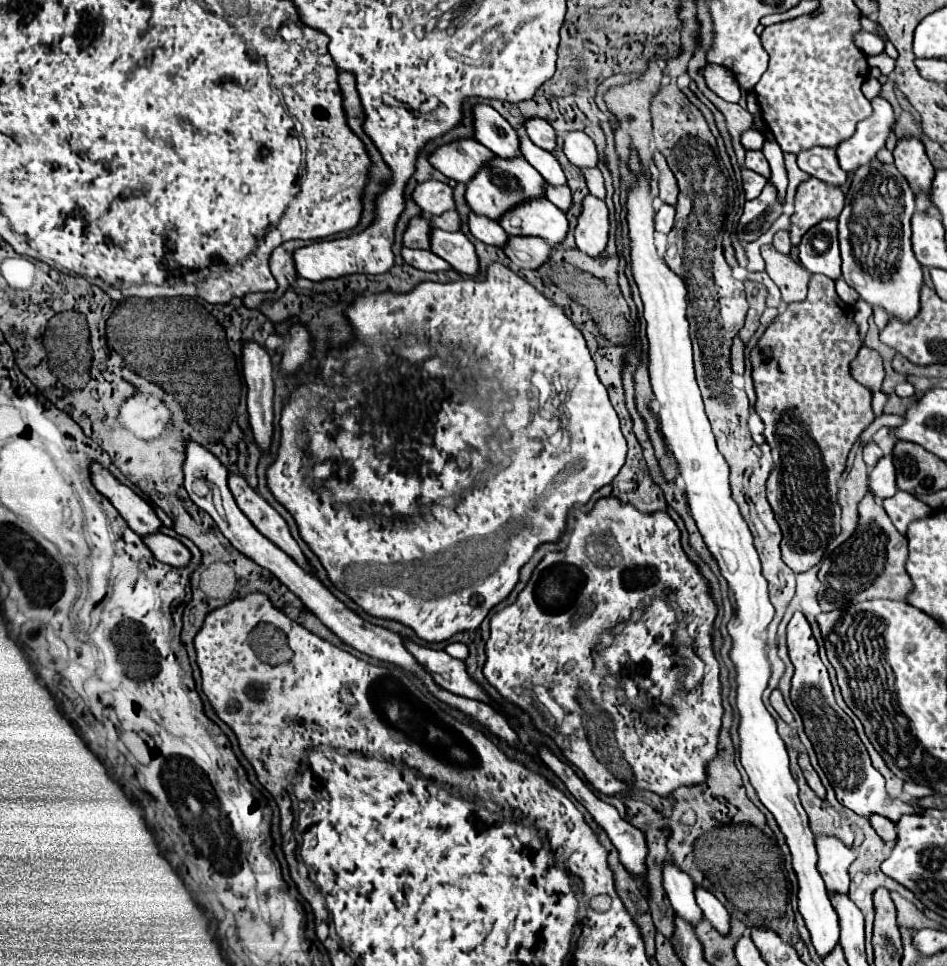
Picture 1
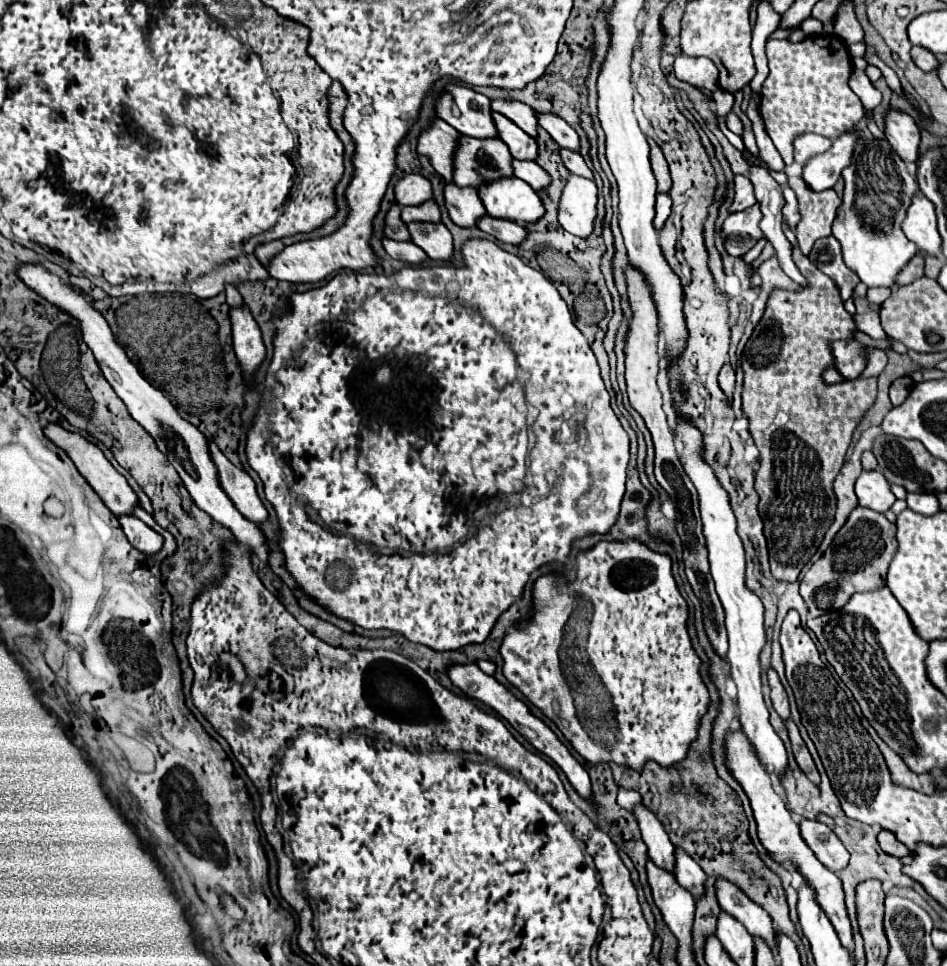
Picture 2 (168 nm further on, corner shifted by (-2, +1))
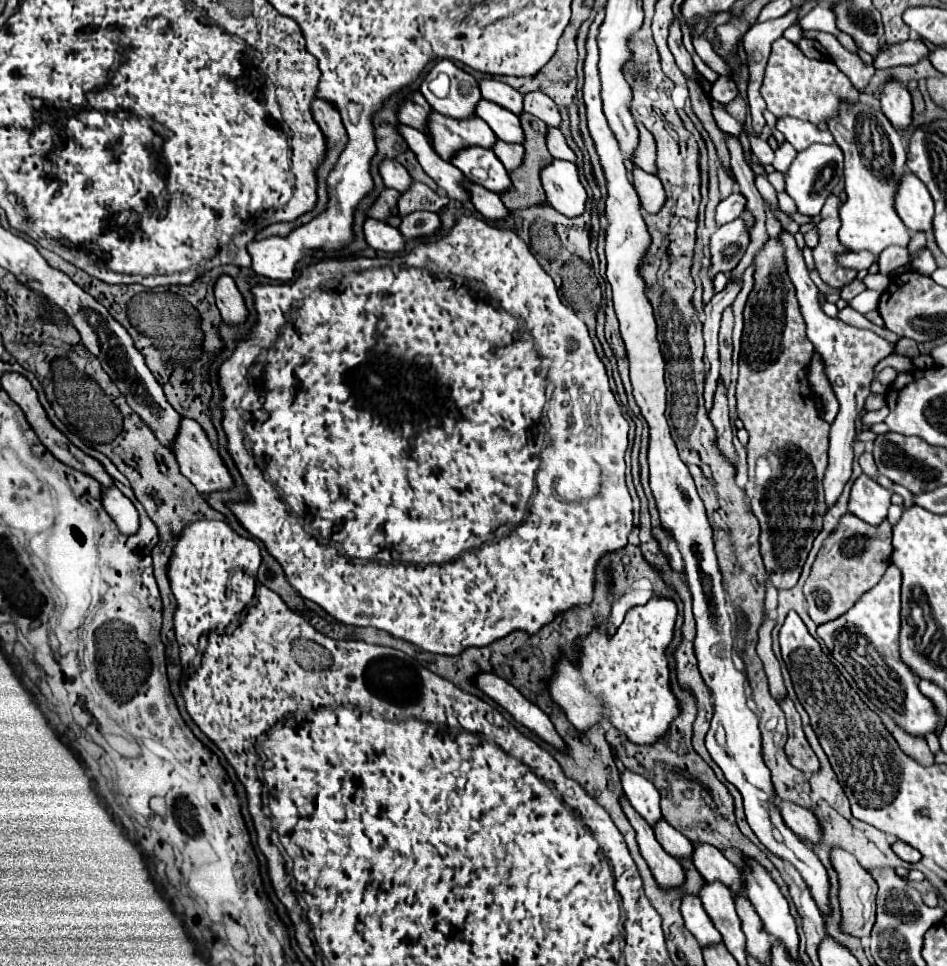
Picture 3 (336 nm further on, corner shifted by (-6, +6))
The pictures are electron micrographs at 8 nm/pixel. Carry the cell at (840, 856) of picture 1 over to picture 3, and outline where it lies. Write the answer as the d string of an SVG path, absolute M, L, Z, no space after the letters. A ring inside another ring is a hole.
M779 800L777 802L777 808L783 816L783 822L801 838L807 838L811 842L819 842L823 832L821 832L821 826L819 826L819 820L815 818L815 814L803 806L797 806L793 802L785 802L785 800Z

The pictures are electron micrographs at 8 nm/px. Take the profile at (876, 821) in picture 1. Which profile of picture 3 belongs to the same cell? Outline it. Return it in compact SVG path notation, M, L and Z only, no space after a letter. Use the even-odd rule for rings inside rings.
M901 840L893 844L893 852L895 852L901 860L911 862L911 864L915 864L915 862L921 860L921 854L919 854L915 848L911 848L911 846L907 846L905 842L901 842Z

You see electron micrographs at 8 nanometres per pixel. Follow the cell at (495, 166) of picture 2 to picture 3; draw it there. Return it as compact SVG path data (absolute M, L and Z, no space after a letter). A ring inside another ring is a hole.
M433 112L427 118L427 132L435 152L443 160L449 160L451 154L455 154L455 150L461 150L463 146L491 148L491 142L495 142L493 130L477 116L457 120L457 118L447 118L439 112Z

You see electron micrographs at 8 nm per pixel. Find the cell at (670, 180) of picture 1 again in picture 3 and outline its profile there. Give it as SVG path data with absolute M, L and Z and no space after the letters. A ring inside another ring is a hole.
M637 124L637 130L639 130L639 144L635 148L637 154L633 156L633 160L641 170L655 174L655 140L643 124Z

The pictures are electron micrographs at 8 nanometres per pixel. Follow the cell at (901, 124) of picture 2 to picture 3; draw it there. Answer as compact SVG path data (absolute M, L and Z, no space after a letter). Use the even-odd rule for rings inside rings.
M887 80L879 92L879 102L883 114L887 114L887 118L897 130L903 130L905 126L911 124L913 106L907 86L903 86L897 80Z

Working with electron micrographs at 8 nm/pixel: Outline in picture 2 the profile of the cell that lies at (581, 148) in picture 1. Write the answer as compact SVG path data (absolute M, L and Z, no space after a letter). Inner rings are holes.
M537 113L537 119L539 119L541 127L557 141L559 147L579 151L579 135L567 121L563 121L561 117L551 115L551 113L549 115L539 115Z

